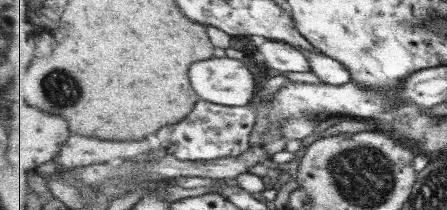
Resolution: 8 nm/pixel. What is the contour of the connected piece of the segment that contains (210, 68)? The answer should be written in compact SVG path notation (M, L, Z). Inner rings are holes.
M215 56L209 60L199 61L197 64L193 64L190 76L195 92L201 99L213 104L244 107L252 102L258 90L253 72L241 62L241 59Z

